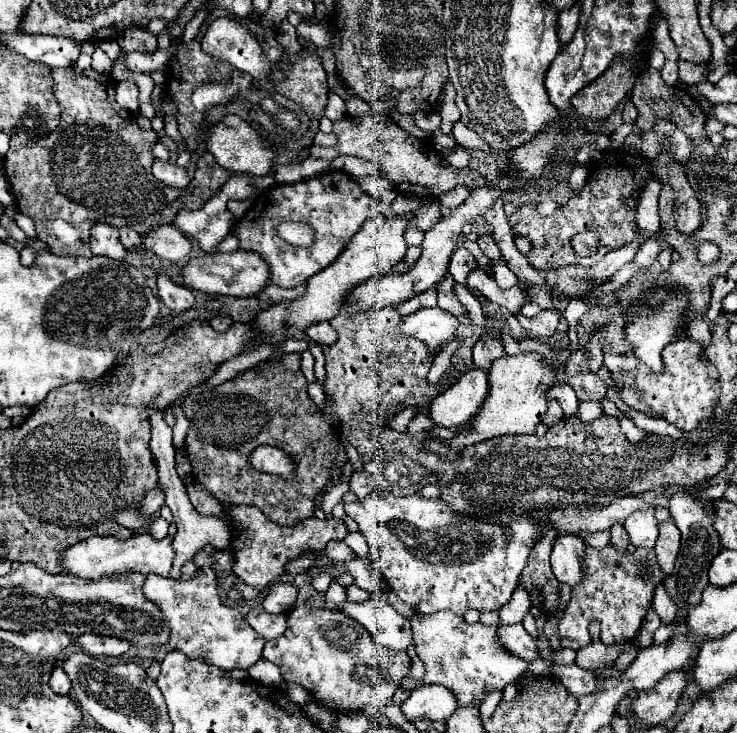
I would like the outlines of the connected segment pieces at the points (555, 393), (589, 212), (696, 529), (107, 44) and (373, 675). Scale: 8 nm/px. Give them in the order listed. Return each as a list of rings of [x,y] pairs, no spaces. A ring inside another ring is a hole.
[[[556,382],[550,390],[548,390],[548,400],[556,398],[564,410],[564,416],[566,418],[578,418],[578,408],[580,408],[580,402],[574,394],[574,390],[568,386],[568,384],[562,384],[562,382]]]
[[[605,156],[590,168],[590,176],[584,188],[574,198],[570,198],[568,204],[558,208],[552,216],[545,218],[542,214],[538,214],[536,210],[538,204],[520,206],[510,216],[510,226],[516,236],[530,238],[532,248],[526,254],[530,266],[536,270],[558,270],[562,266],[570,265],[590,268],[598,264],[608,250],[630,244],[640,234],[638,224],[636,224],[636,210],[634,206],[628,206],[624,200],[624,198],[634,198],[634,182],[628,182],[632,174],[634,170],[626,164],[618,164],[618,166],[606,164]],[[586,230],[596,232],[600,236],[600,246],[594,256],[582,258],[574,252],[570,242],[576,234],[586,232]]]
[[[678,492],[670,498],[670,514],[672,514],[678,530],[682,532],[682,546],[680,546],[680,552],[676,558],[674,574],[670,578],[666,578],[666,582],[664,582],[666,592],[680,608],[676,614],[676,622],[682,622],[686,618],[686,610],[700,602],[700,594],[702,594],[704,586],[708,584],[710,562],[720,552],[718,532],[714,530],[710,518],[704,514],[702,504],[694,502],[694,498],[696,498],[696,494],[692,494],[692,492]]]
[[[102,40],[102,42],[98,42],[98,46],[108,54],[108,58],[110,58],[110,60],[116,60],[116,58],[118,58],[118,54],[122,52],[116,40]]]
[[[298,606],[288,614],[286,632],[280,638],[264,644],[264,660],[276,664],[284,680],[298,682],[308,692],[314,692],[314,700],[320,706],[328,706],[332,712],[338,714],[354,712],[368,704],[374,708],[386,706],[386,702],[394,696],[398,682],[410,672],[410,658],[406,652],[378,646],[378,642],[370,638],[370,632],[362,624],[354,622],[352,618],[348,618],[338,610],[326,610],[314,606]]]

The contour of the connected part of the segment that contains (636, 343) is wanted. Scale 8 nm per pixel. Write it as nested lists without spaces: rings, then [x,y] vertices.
[[[656,286],[648,292],[642,292],[636,300],[626,302],[620,310],[624,318],[624,338],[632,344],[634,356],[644,362],[656,374],[662,374],[662,350],[676,340],[688,338],[686,326],[686,312],[690,304],[690,290],[680,286]]]

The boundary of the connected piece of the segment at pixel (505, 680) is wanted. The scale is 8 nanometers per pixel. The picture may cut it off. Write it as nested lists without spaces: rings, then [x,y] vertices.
[[[434,612],[430,616],[426,614],[414,614],[412,620],[412,634],[414,634],[414,644],[416,644],[416,654],[424,662],[426,676],[424,682],[428,684],[442,684],[458,700],[458,706],[468,706],[472,702],[482,702],[490,692],[504,692],[504,688],[512,682],[518,682],[520,676],[528,670],[528,662],[520,660],[518,656],[510,654],[498,640],[498,626],[484,626],[482,622],[468,624],[462,616],[454,612]]]

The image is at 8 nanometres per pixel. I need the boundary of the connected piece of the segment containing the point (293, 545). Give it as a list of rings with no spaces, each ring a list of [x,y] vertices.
[[[230,506],[230,530],[232,530],[232,548],[234,548],[234,574],[256,590],[264,590],[268,584],[278,580],[284,574],[284,564],[290,558],[298,558],[304,550],[316,550],[318,560],[316,568],[328,568],[332,562],[324,556],[324,546],[330,540],[342,540],[348,532],[340,520],[318,520],[306,518],[296,526],[278,526],[270,522],[256,506]]]

